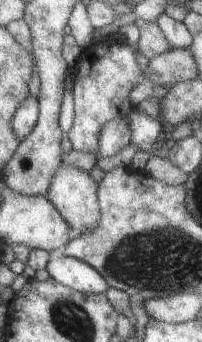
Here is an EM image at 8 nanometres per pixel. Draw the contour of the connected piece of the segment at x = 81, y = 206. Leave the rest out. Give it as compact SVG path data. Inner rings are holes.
M60 165L45 196L69 224L73 237L94 230L101 217L97 182L90 173Z

